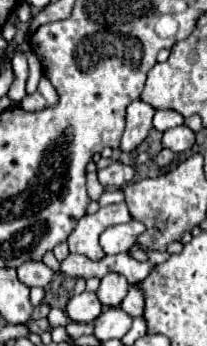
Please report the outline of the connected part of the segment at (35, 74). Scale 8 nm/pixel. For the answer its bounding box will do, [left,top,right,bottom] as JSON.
[26,50,42,94]

